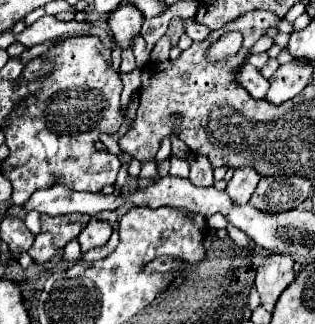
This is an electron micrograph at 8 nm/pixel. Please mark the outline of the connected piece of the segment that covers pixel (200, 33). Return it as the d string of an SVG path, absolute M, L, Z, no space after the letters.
M188 19L186 21L186 35L192 39L192 41L204 41L208 35L210 35L210 29L204 27L204 25L198 25L194 19Z

